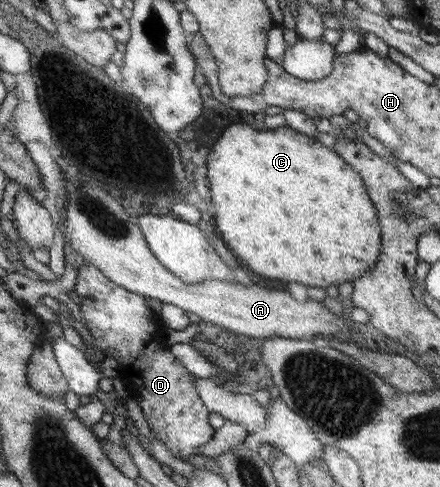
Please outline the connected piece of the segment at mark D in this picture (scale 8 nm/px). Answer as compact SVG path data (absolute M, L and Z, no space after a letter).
M85 264L77 271L74 291L82 298L79 312L101 351L111 350L111 357L118 362L118 376L139 402L153 434L173 456L195 457L197 450L214 437L216 429L209 424L210 411L197 393L197 377L165 347L167 328L162 325L160 314L147 307L143 295L113 283L97 267Z

